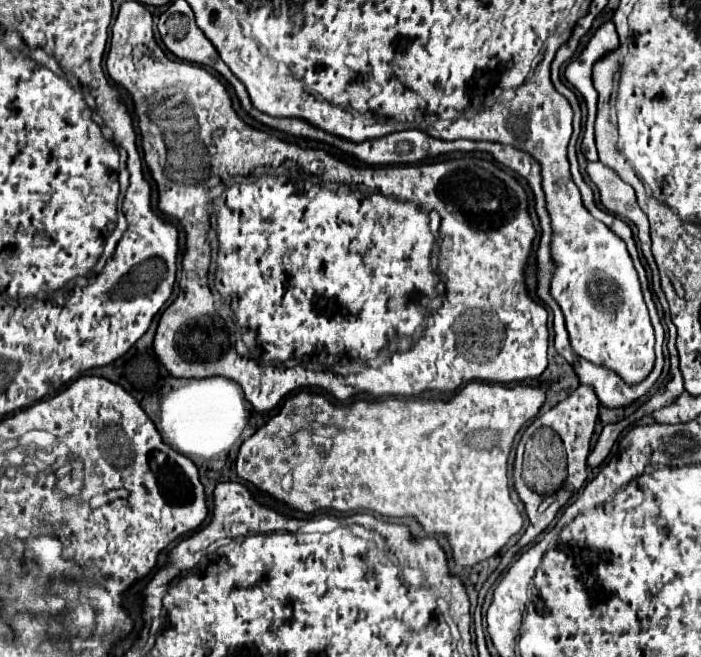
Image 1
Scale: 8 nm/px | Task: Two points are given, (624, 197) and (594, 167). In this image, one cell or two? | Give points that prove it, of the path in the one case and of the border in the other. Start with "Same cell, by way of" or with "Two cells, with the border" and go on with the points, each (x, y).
Same cell, by way of (609, 184)

